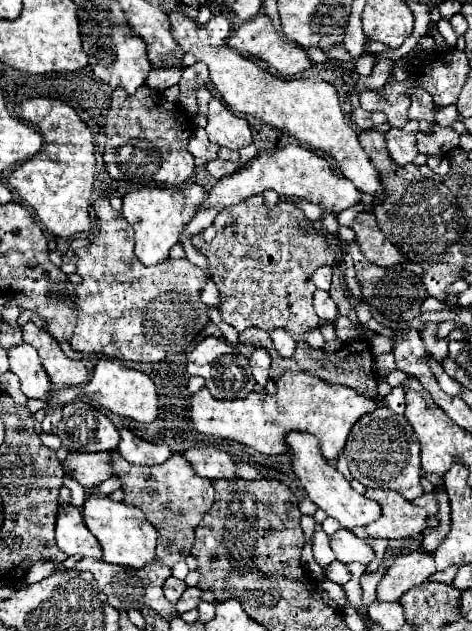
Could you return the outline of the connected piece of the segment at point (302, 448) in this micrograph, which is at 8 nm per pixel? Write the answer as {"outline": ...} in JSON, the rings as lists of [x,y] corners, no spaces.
{"outline":[[[289,432],[285,440],[287,440],[287,446],[289,446],[291,468],[293,468],[295,476],[301,480],[301,486],[305,488],[309,498],[321,510],[325,510],[327,516],[337,518],[339,524],[343,528],[347,528],[347,530],[351,530],[355,526],[367,526],[369,522],[373,522],[373,520],[377,520],[381,516],[381,506],[377,502],[367,500],[365,496],[357,494],[355,490],[351,490],[347,478],[327,458],[321,456],[317,436],[309,434],[309,432]]]}

